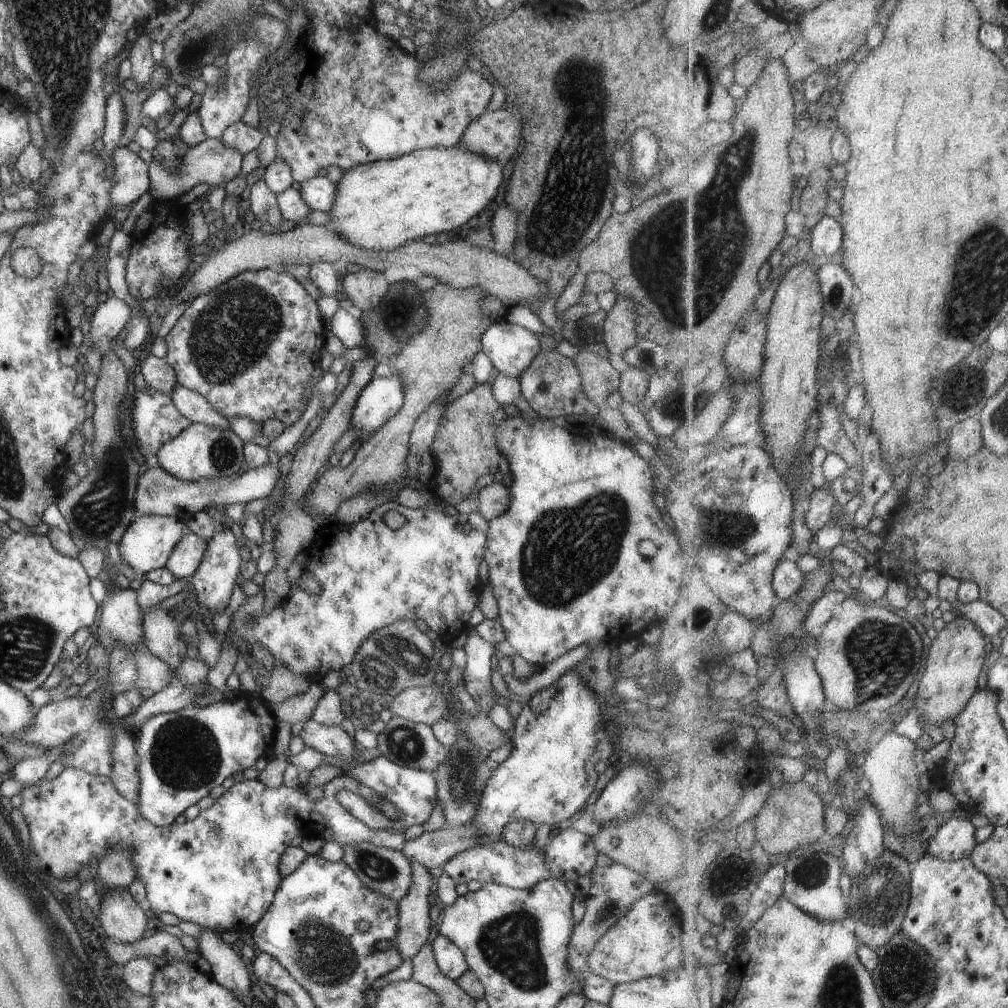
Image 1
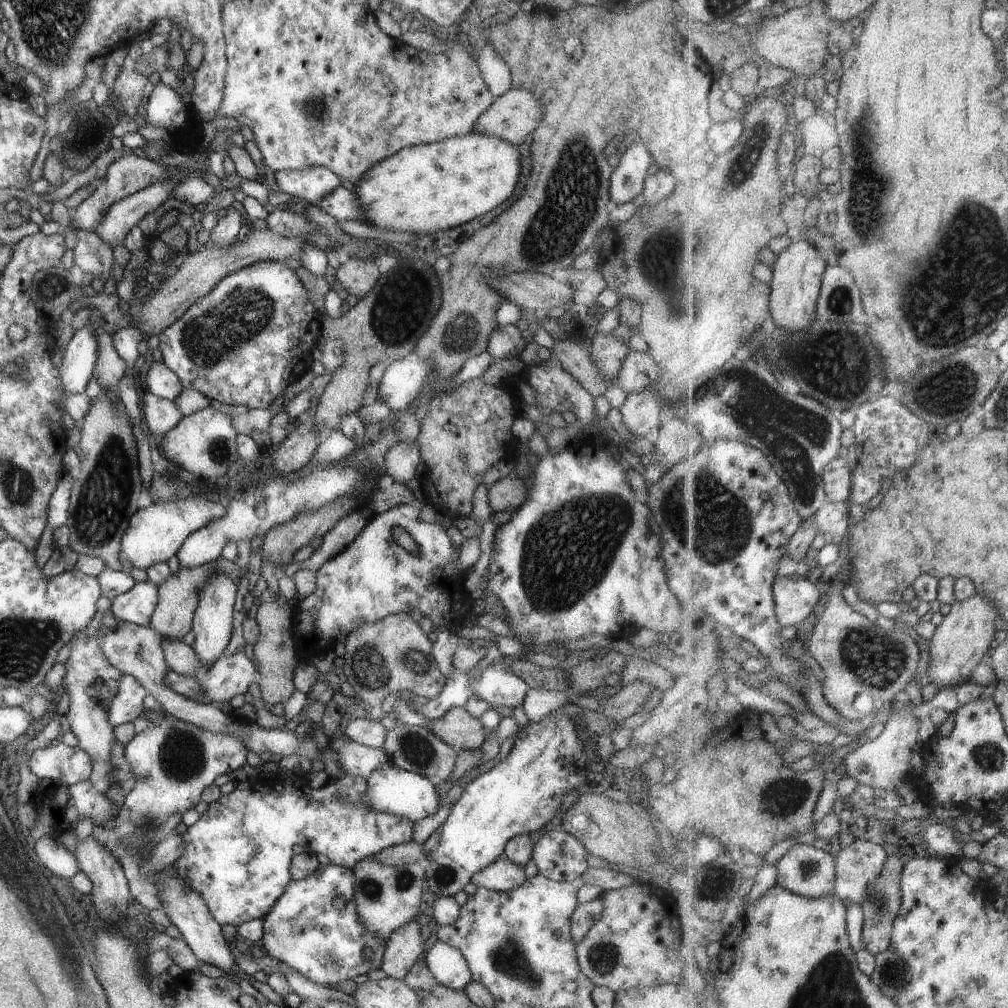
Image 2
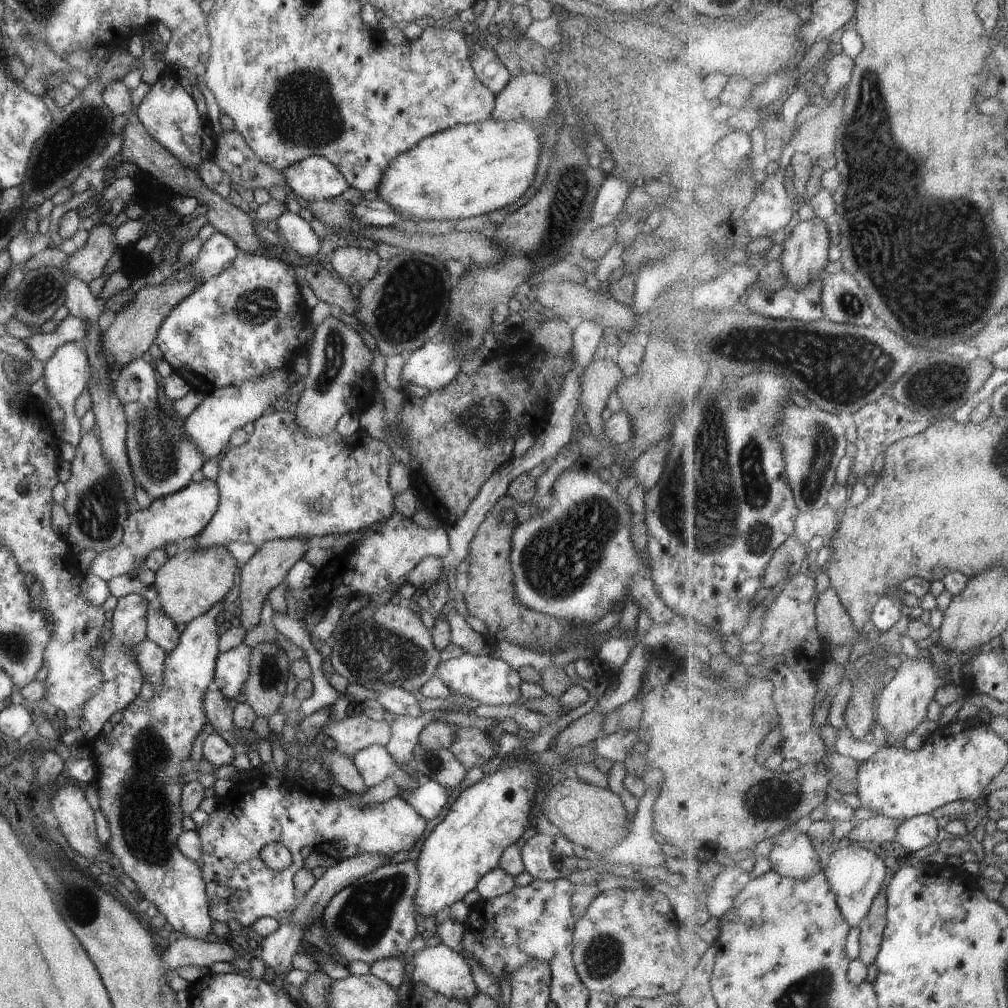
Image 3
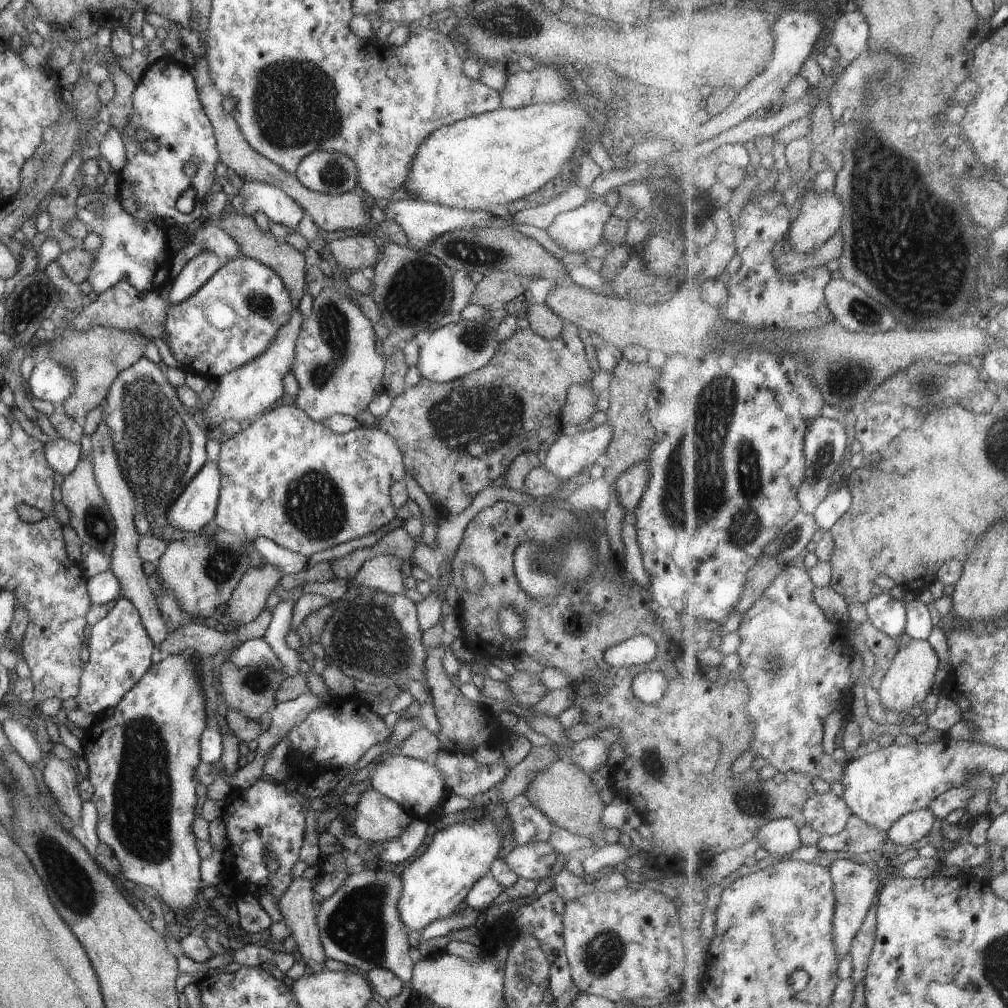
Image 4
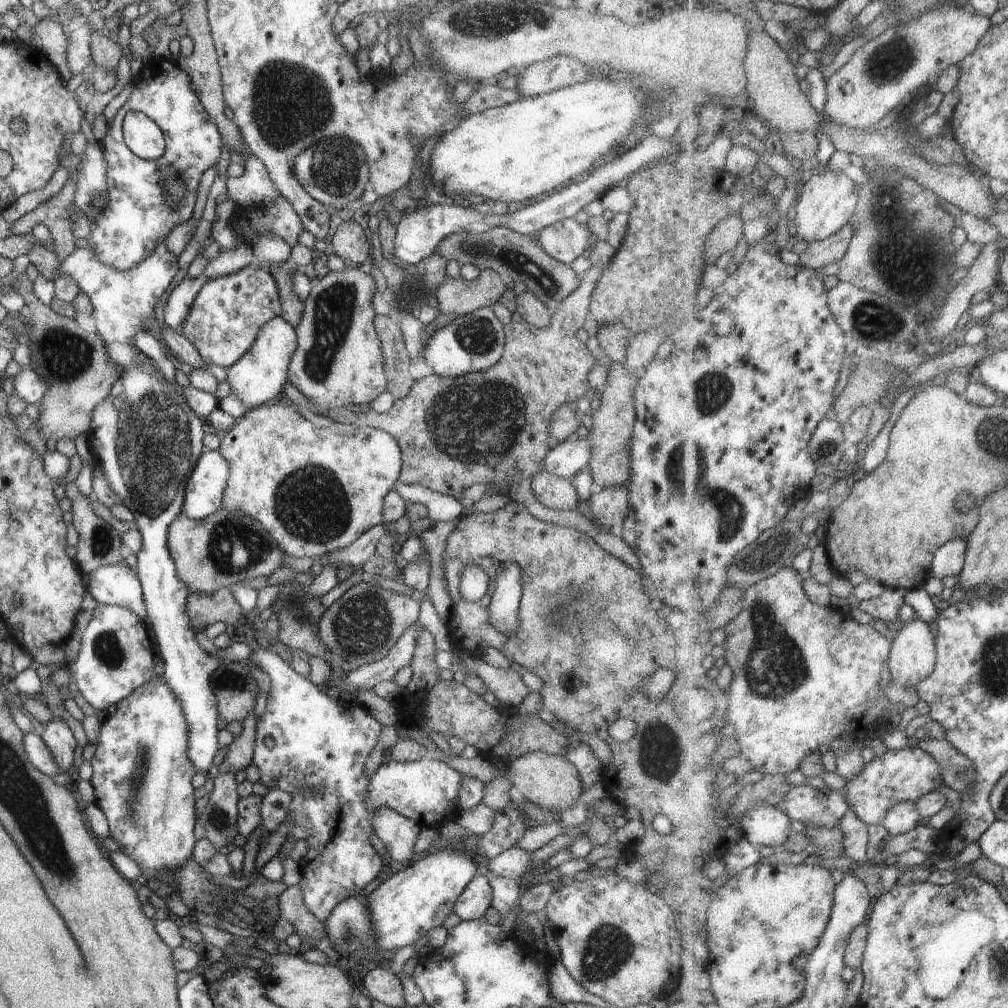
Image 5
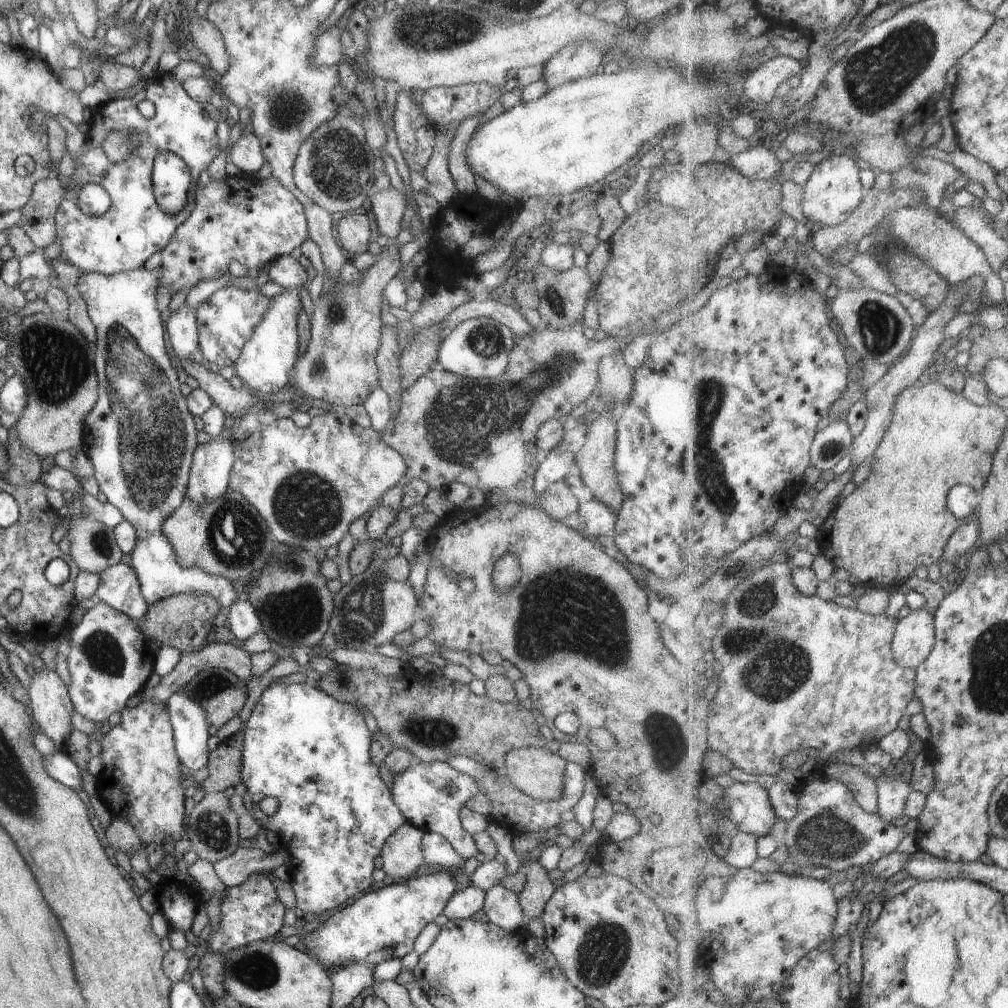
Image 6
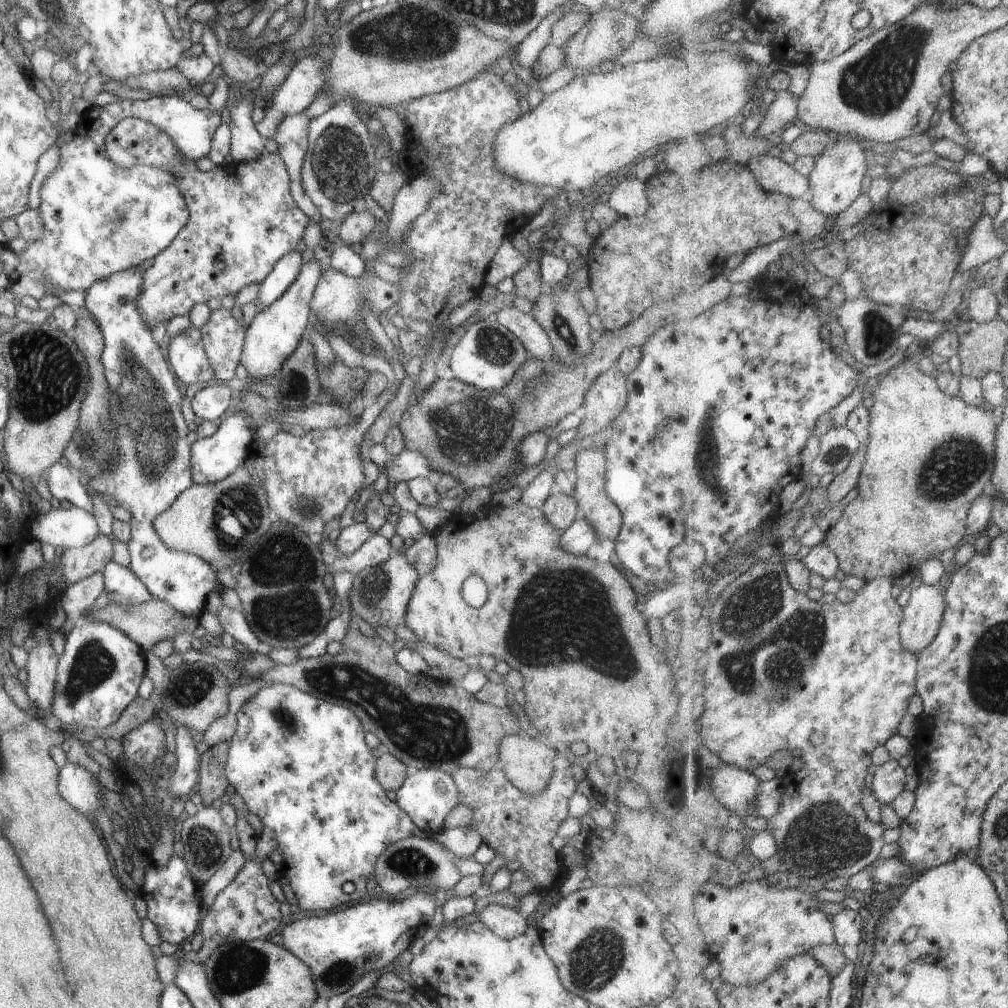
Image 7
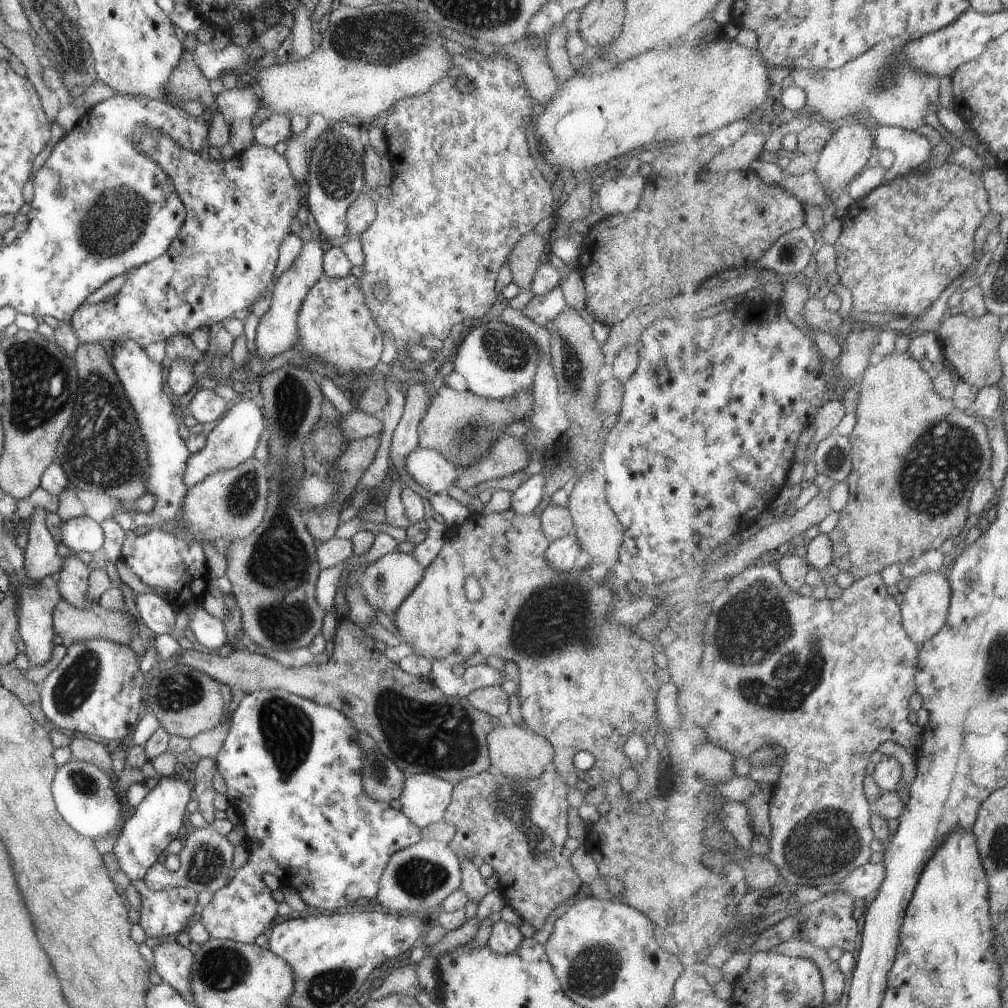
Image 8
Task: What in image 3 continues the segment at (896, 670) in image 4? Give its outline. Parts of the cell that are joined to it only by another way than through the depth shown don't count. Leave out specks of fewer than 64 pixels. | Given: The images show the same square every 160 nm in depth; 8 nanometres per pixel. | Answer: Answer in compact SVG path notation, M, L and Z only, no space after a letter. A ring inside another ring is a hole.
M921 652L917 662L901 656L904 663L900 671L879 694L878 724L886 731L886 739L882 743L884 747L892 747L897 740L905 740L909 734L913 734L915 728L923 725L923 720L927 718L927 708L933 702L937 688L942 685L941 678L935 675L935 668L931 668L931 664L925 660L927 656L926 653Z

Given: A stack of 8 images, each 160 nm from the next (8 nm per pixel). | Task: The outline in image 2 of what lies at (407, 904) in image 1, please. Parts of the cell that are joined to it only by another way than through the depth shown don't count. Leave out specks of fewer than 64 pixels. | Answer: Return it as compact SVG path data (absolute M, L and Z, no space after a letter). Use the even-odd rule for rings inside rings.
M414 917L407 922L407 925L397 928L386 939L380 965L381 971L391 979L402 980L426 945L421 938L420 927Z

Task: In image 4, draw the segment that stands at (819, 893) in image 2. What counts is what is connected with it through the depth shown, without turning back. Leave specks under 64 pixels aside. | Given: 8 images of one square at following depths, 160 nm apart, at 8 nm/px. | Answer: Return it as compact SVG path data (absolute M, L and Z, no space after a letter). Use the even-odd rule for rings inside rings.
M777 819L766 823L756 834L757 842L768 853L781 858L799 850L802 844L800 829L793 819Z

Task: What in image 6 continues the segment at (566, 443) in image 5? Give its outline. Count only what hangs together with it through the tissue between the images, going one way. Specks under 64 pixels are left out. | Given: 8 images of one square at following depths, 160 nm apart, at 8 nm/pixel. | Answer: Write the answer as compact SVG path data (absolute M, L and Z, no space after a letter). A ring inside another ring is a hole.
M553 447L534 470L534 491L541 494L547 486L562 480L574 471L574 454L565 449Z

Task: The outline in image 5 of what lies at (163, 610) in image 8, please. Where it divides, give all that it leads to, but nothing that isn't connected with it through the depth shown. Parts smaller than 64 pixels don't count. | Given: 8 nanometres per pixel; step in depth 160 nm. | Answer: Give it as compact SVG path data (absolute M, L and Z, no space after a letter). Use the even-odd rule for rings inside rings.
M123 562L91 571L85 585L86 591L97 603L128 608L145 626L149 626L139 581Z

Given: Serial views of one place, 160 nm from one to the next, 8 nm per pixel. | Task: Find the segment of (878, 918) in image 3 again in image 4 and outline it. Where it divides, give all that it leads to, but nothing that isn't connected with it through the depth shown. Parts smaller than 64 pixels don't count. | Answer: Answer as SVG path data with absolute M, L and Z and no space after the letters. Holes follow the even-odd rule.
M876 905L870 910L862 929L858 932L858 936L854 938L850 956L853 966L851 976L853 976L856 983L863 982L867 976L867 969L878 933L877 911L878 906Z

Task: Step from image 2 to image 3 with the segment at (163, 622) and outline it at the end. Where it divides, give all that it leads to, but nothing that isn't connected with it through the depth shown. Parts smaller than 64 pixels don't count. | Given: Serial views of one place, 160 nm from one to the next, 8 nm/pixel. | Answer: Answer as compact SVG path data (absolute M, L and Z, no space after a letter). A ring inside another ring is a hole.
M224 545L212 546L207 549L192 547L182 551L177 550L173 557L167 560L154 572L154 581L150 587L150 596L159 608L175 623L186 625L191 619L207 612L215 603L221 602L223 596L233 586L236 560L231 558Z

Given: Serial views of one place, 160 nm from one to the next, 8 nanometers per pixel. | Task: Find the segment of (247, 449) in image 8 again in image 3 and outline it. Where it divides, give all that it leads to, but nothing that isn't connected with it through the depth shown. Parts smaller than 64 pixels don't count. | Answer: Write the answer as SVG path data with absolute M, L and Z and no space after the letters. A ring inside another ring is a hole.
M203 479L199 483L191 481L174 493L154 498L147 508L136 508L128 513L122 527L122 539L113 548L96 553L84 574L91 574L105 582L123 573L133 575L142 570L142 562L152 550L164 550L165 544L169 542L177 544L201 532L215 514L217 505L218 488L209 479Z

